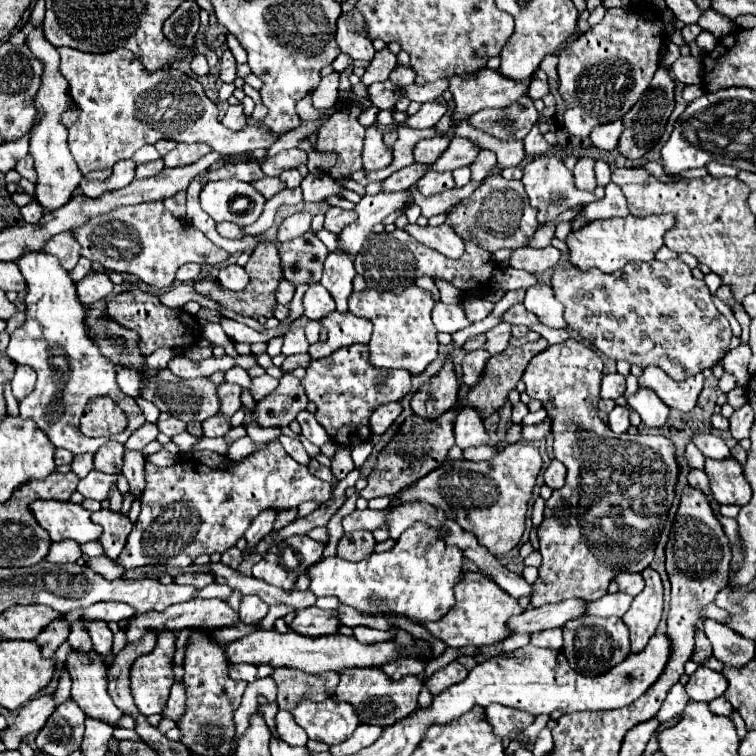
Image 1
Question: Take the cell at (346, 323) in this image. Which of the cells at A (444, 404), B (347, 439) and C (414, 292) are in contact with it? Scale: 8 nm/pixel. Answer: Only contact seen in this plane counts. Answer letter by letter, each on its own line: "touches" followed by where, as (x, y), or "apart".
A: apart
B: touches (338, 349)
C: touches (367, 319)

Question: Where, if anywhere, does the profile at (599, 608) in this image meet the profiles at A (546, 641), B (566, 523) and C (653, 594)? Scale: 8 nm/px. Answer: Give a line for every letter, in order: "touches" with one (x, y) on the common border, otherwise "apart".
A: apart
B: touches (595, 599)
C: touches (627, 608)

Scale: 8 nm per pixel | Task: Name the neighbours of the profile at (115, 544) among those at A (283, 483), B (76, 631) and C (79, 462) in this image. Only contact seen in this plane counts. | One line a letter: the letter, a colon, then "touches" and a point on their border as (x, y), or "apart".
A: touches (125, 542)
B: apart
C: apart

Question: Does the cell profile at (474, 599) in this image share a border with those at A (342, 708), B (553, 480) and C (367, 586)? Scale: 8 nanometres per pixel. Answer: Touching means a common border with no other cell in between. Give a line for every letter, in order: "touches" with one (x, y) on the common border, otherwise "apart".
A: apart
B: apart
C: touches (450, 607)

